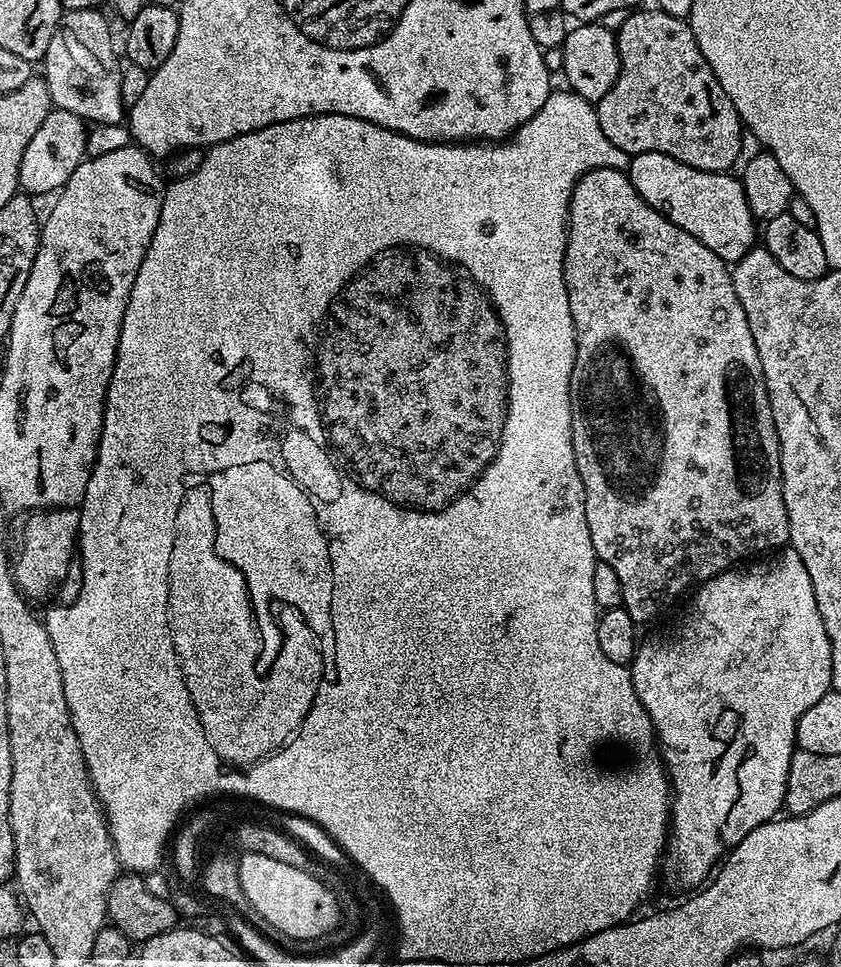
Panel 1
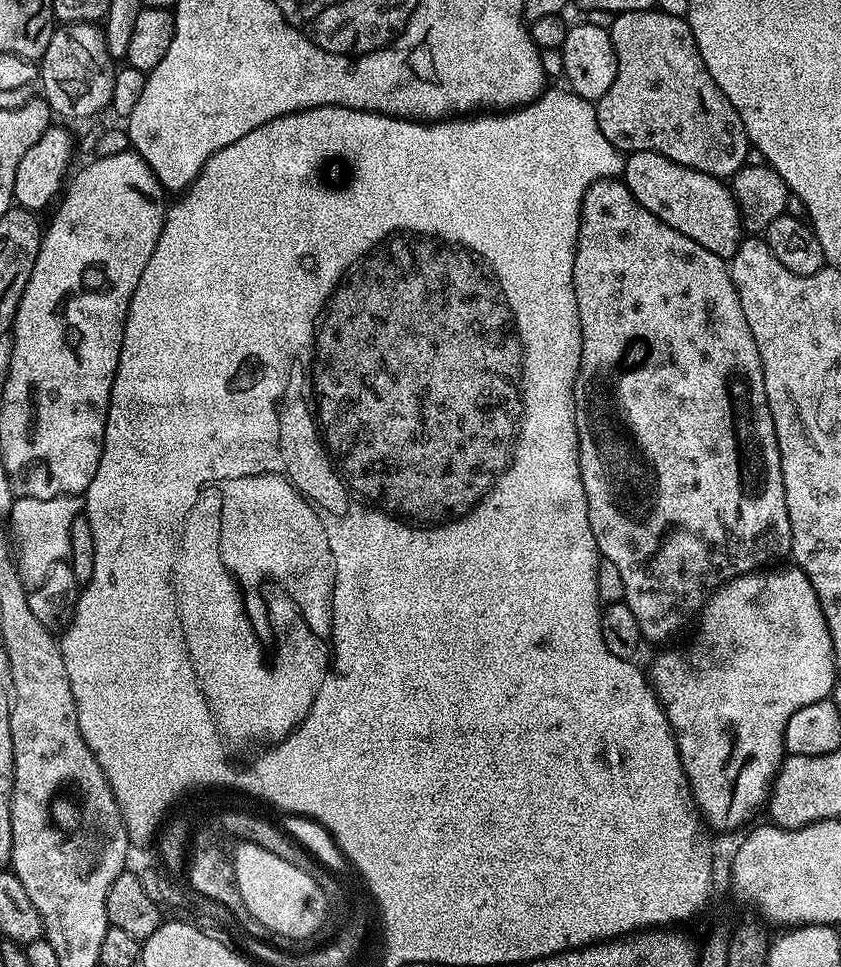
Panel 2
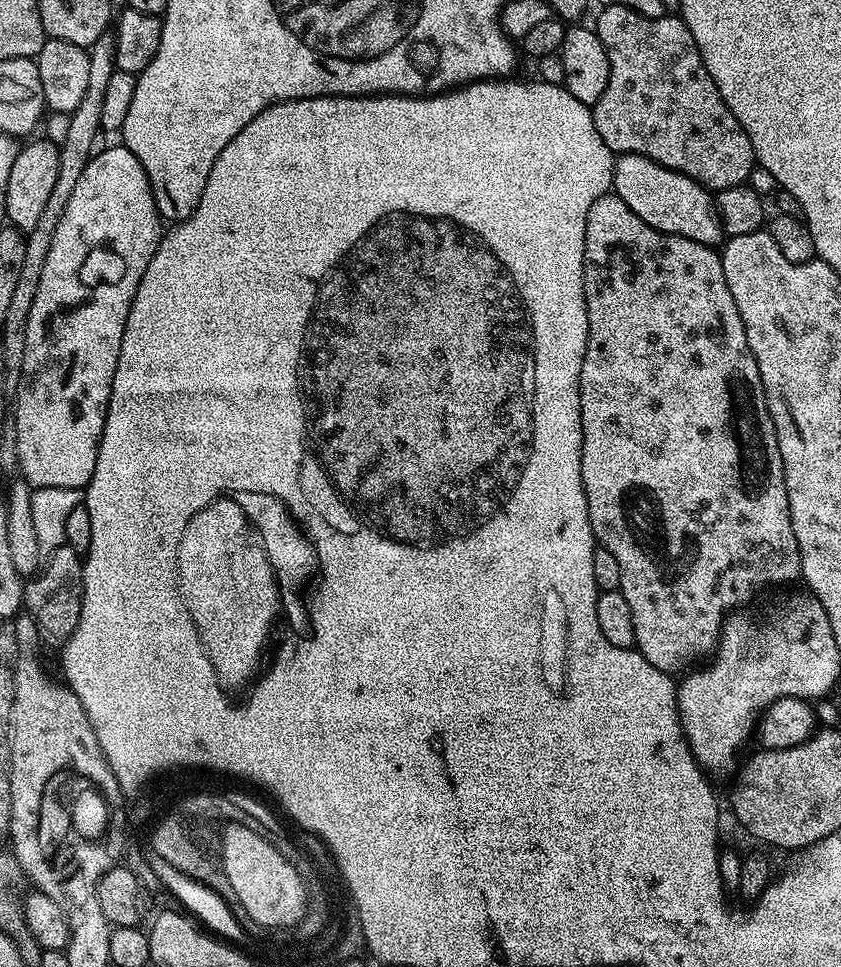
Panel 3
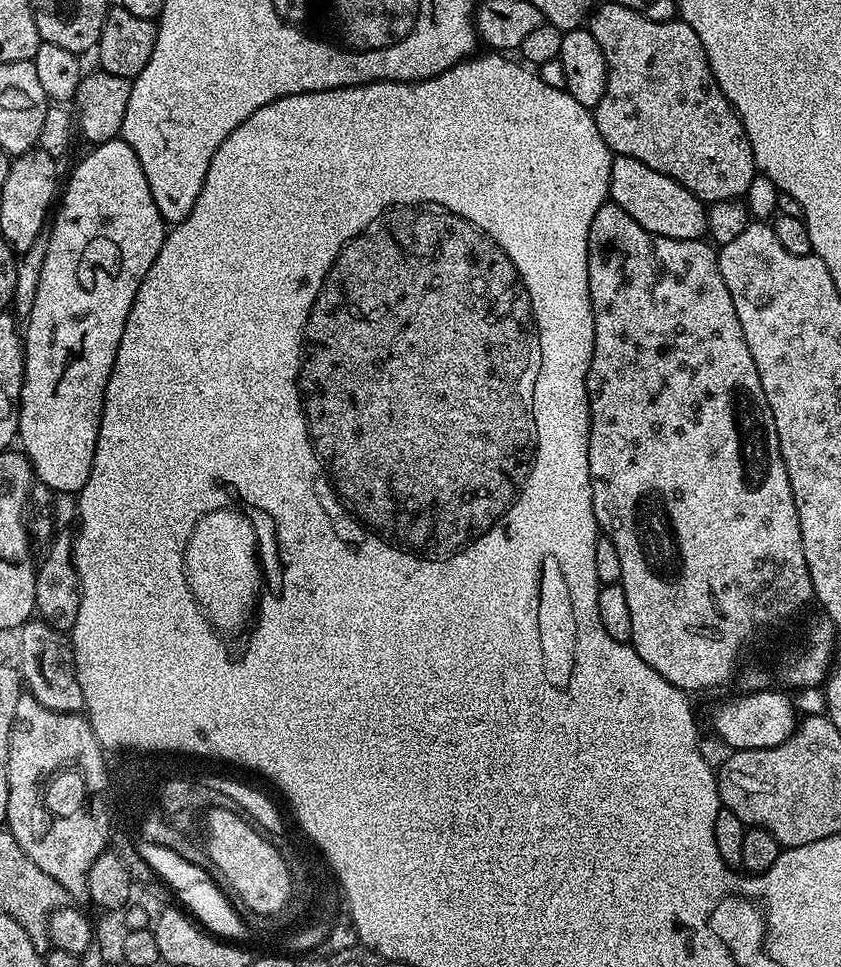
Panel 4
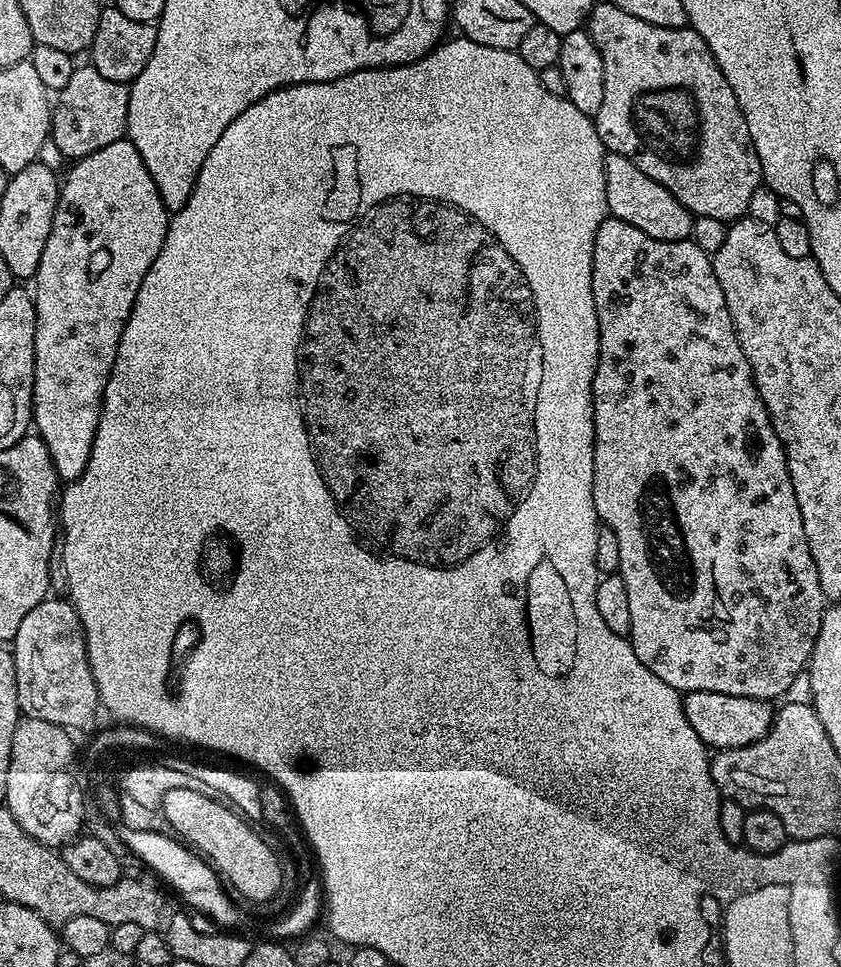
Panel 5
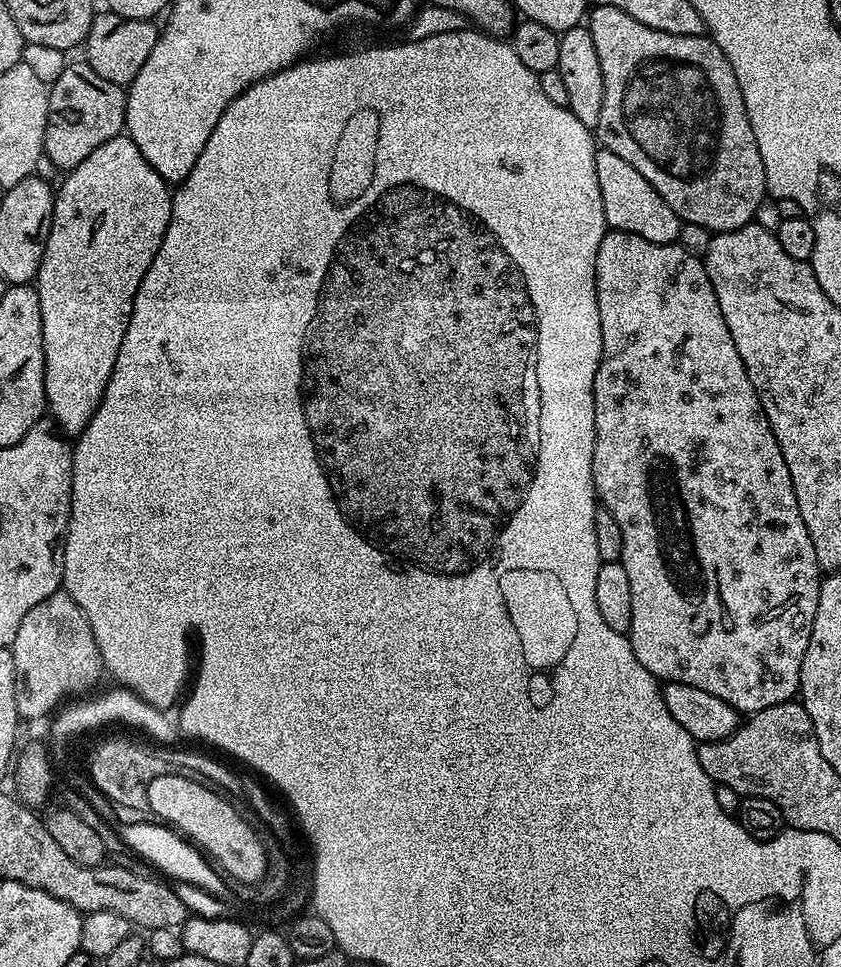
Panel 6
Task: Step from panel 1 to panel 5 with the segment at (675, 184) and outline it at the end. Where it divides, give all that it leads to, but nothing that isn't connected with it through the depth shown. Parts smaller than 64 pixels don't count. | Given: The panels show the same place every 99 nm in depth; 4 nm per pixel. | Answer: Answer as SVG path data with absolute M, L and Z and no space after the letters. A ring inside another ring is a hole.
M608 152L604 157L604 173L606 174L606 202L608 211L622 222L630 222L630 226L638 226L642 234L650 234L650 238L659 240L686 240L692 234L691 212L674 198L666 186L654 182L650 174L642 174L630 158L622 158L622 154Z

